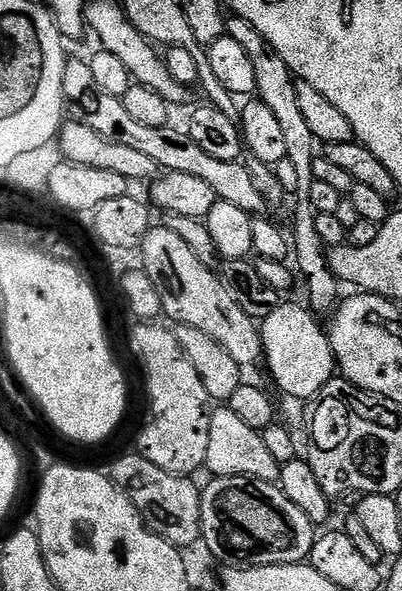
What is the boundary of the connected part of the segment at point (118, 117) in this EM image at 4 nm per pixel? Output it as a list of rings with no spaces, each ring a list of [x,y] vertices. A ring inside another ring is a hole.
[[[67,58],[64,69],[64,97],[68,104],[68,115],[75,123],[88,126],[100,137],[116,145],[126,145],[130,149],[152,157],[163,172],[188,173],[188,177],[200,177],[200,181],[212,185],[215,196],[224,201],[232,201],[232,205],[251,213],[258,213],[264,207],[263,197],[257,191],[250,178],[245,162],[233,159],[220,161],[217,157],[208,157],[200,145],[185,130],[177,131],[174,125],[148,129],[148,125],[140,125],[124,110],[121,99],[112,97],[112,93],[104,93],[100,85],[96,85],[92,77],[92,69],[85,58]]]

